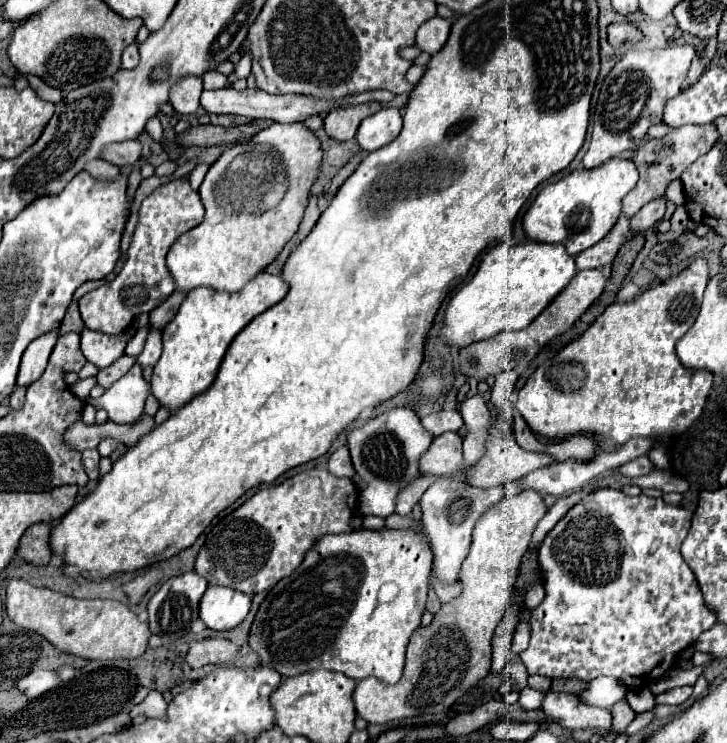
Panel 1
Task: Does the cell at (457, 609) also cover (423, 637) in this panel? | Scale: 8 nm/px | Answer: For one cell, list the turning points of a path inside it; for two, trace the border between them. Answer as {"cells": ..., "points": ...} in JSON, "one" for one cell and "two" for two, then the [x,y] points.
{"cells":"one","points":[[440,621]]}

